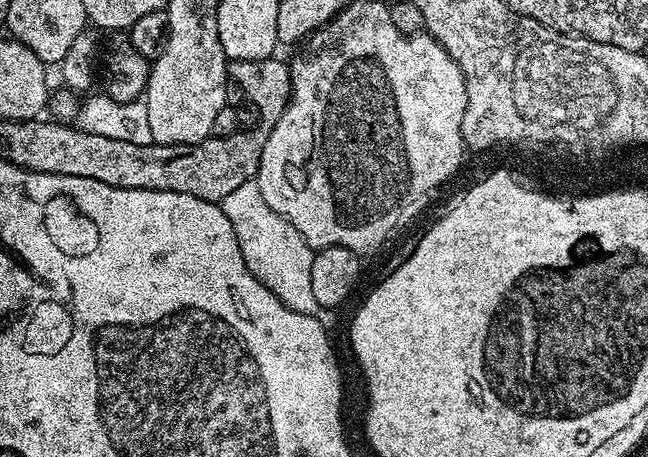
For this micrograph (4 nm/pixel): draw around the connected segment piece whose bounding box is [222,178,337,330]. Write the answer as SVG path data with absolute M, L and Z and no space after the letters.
M249 178L242 186L238 186L238 190L226 194L222 207L226 218L230 218L230 226L234 226L234 234L238 238L238 246L242 250L242 258L250 274L254 274L254 278L258 278L258 282L269 288L282 303L290 306L290 310L298 310L298 314L306 314L322 322L322 326L326 329L335 329L337 313L322 306L322 302L314 298L314 289L310 287L310 266L314 249L308 245L306 238L302 238L302 234L298 234L298 230L294 230L294 226L290 226L290 222L286 222L286 218L282 218L277 212L270 210L270 206L266 206L266 198L262 198L262 190L258 190L255 179Z

